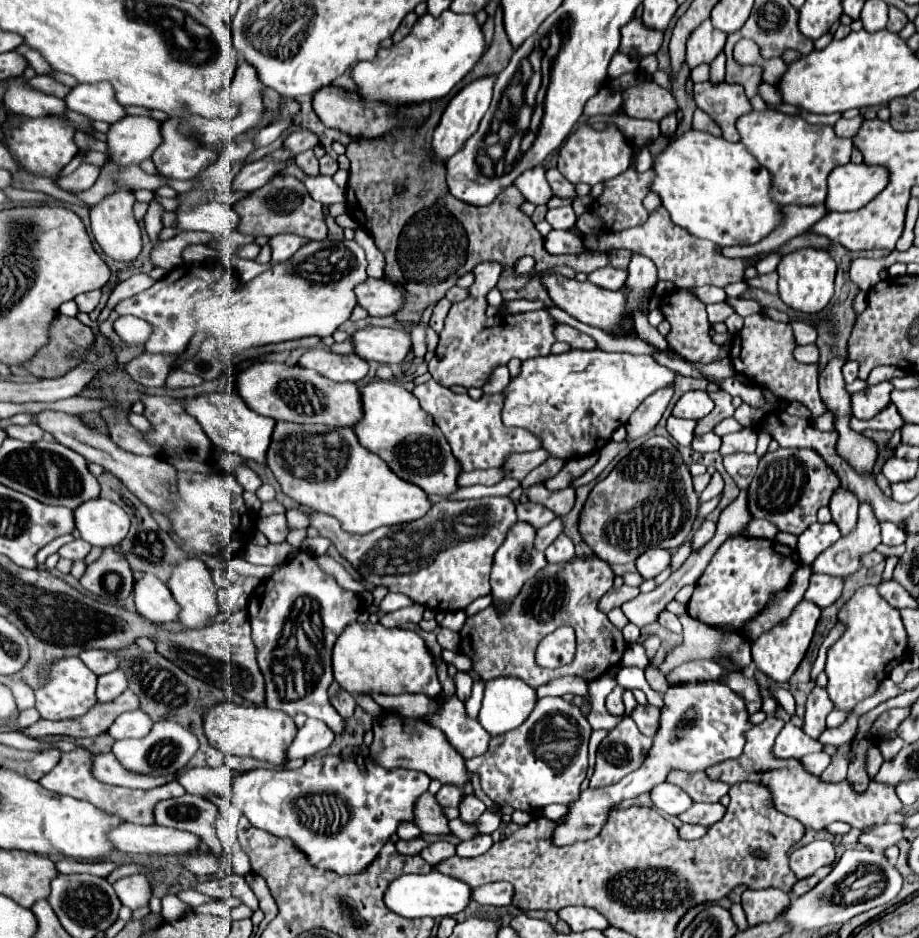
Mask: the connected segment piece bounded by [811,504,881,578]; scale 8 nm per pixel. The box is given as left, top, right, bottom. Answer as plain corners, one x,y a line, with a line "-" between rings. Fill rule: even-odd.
869,504
859,506
859,522
855,532
839,538
831,548
827,548
811,566
813,572
823,572
839,578
847,578
863,568
861,556
873,552
881,544
881,528
873,518

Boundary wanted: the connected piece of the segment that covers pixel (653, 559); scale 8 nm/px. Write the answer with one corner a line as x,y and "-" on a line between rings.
653,548
637,558
637,572
645,580
653,580
657,574
661,574
671,564
671,554
661,548

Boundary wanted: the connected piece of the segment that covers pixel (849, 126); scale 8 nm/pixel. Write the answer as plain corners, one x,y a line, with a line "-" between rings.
859,114
857,118
853,118
853,120
845,120
845,118
841,118
837,124
835,124
835,132
837,132
837,136
843,136
843,138
853,138
857,132
859,132
859,128
861,128
861,124
863,124
863,114

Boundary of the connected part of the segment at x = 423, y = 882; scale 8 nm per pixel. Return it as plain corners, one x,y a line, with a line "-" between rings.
431,870
427,874
403,874
401,878
393,880
385,892
385,904
393,912
405,916
405,918
445,918
445,916
455,916
463,912
471,902
471,886
445,876
437,870

